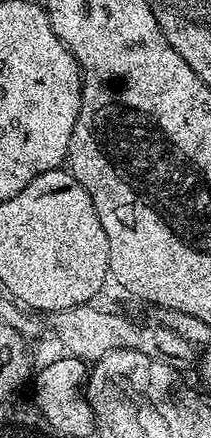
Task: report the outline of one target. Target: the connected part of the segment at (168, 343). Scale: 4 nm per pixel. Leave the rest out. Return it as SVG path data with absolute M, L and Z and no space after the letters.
M93 303L81 304L75 308L55 312L49 317L50 322L48 320L49 327L50 324L54 327L59 342L66 347L63 349L78 355L80 360L95 362L104 358L110 351L130 350L139 351L145 357L164 362L164 365L174 369L186 370L195 367L195 345L189 344L185 338L180 338L180 334L175 334L172 330L164 330L164 326L153 322L137 324L136 321L129 320L118 312L105 312L102 308L94 307Z

